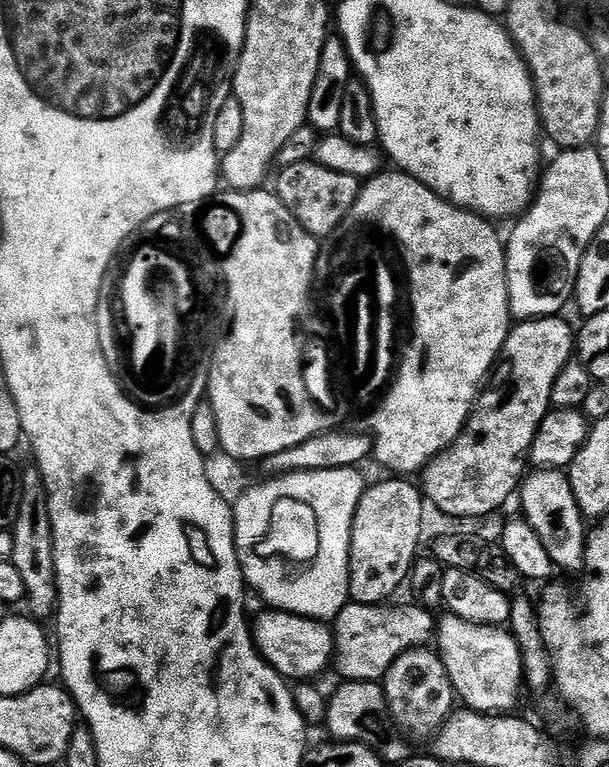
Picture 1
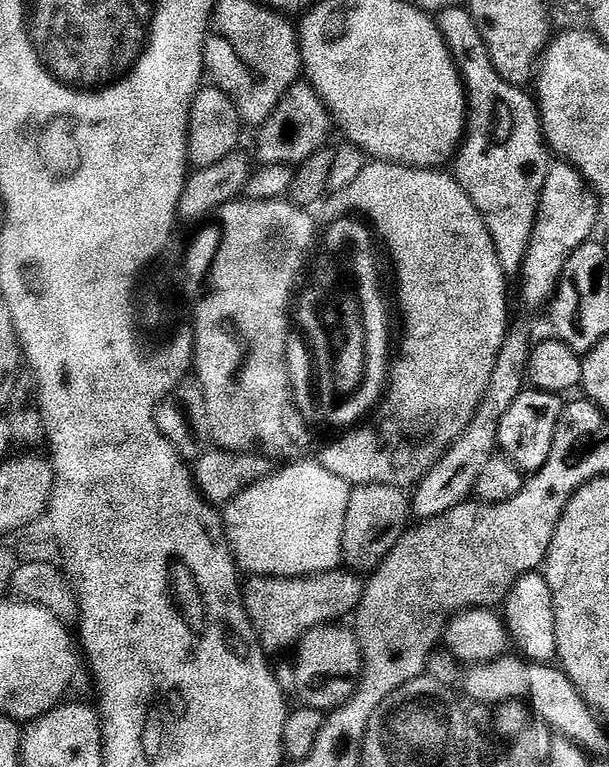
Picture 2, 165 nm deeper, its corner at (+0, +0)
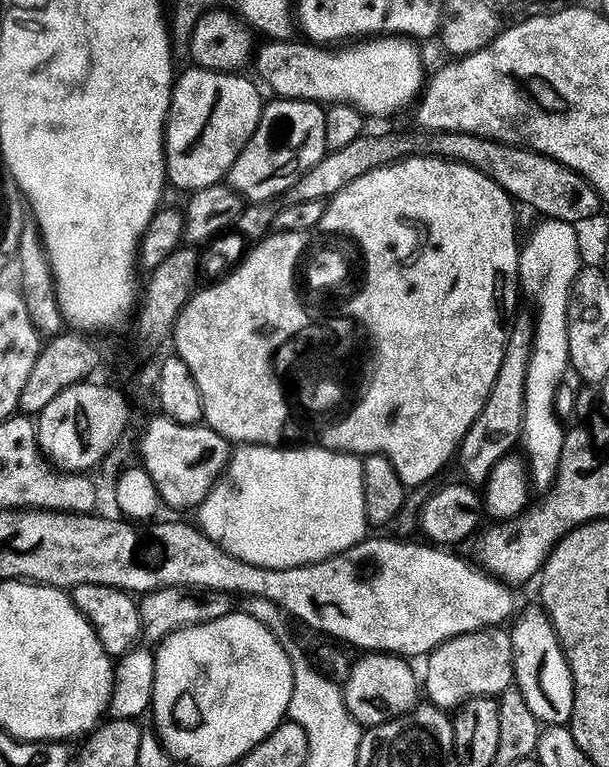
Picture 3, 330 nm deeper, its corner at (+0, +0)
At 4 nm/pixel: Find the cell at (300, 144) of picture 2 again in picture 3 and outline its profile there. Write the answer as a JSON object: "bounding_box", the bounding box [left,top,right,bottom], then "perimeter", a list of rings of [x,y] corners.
{"bounding_box":[226,98,326,204],"perimeter":[[[272,98],[265,103],[258,130],[246,142],[242,154],[228,171],[226,183],[248,204],[279,201],[304,175],[314,170],[316,160],[300,160],[311,144],[320,144],[326,134],[325,109],[310,100]]]}

